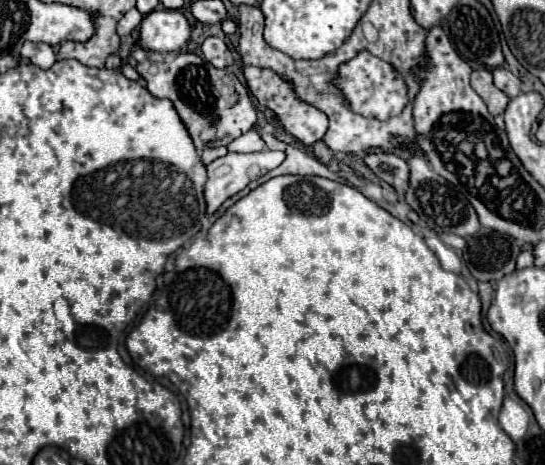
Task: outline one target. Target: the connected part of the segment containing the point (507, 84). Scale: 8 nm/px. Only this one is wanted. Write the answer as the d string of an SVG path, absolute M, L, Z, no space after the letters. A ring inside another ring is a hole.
M496 67L496 69L492 69L492 75L494 75L494 85L496 85L500 91L504 91L508 97L520 95L520 79L514 77L508 69Z

